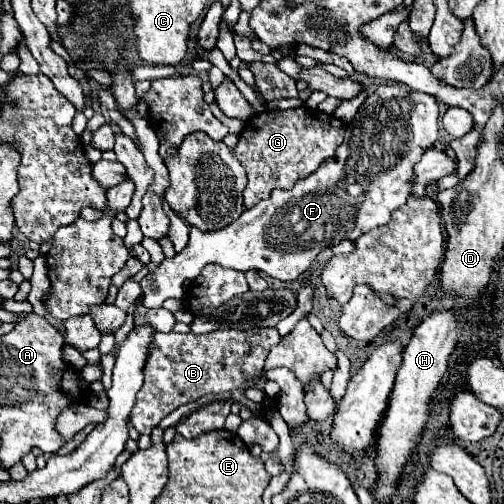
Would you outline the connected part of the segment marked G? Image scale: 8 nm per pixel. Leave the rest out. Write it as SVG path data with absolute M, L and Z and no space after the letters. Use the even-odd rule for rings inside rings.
M306 106L294 110L264 110L254 114L238 136L238 144L232 154L242 162L248 184L244 190L244 206L252 208L260 200L268 198L276 188L292 188L300 178L310 176L318 166L330 158L336 146L344 140L346 124L330 114L310 110Z

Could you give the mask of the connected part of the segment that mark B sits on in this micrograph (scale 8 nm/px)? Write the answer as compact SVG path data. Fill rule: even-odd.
M276 328L254 330L216 330L208 334L162 334L154 332L144 366L144 384L138 392L130 422L140 434L150 434L172 410L194 402L206 394L222 394L242 388L264 370L264 362L274 344L280 342Z

